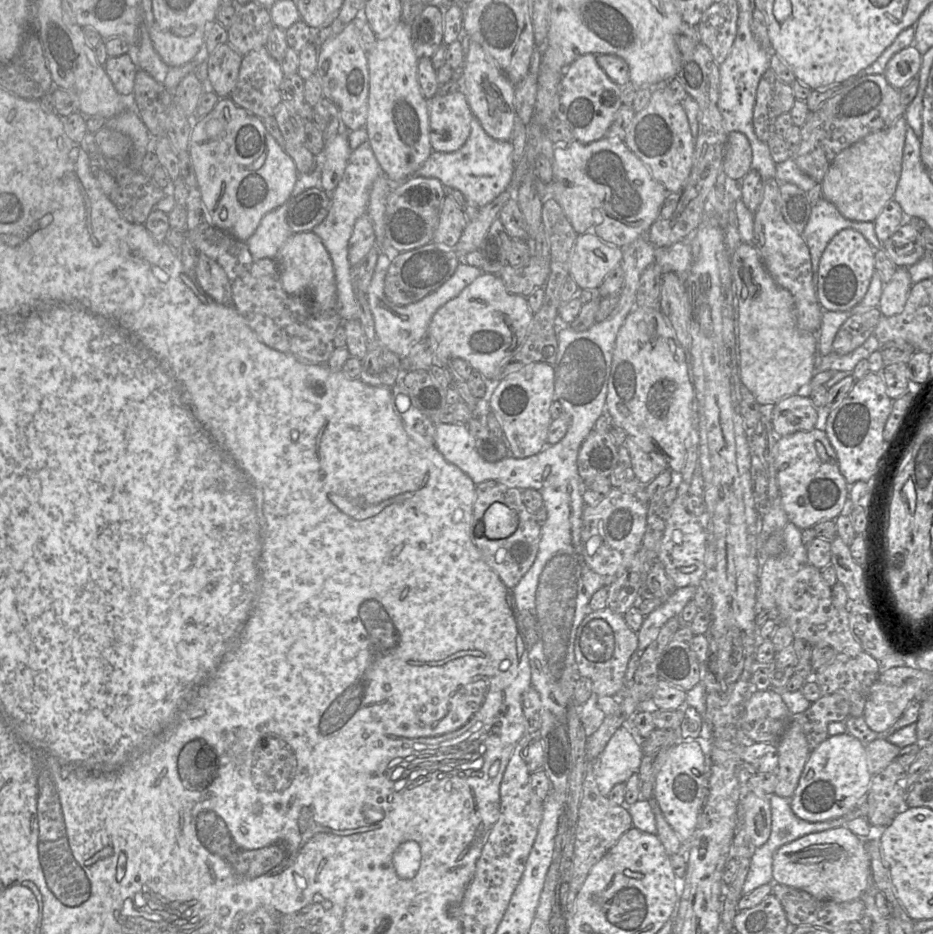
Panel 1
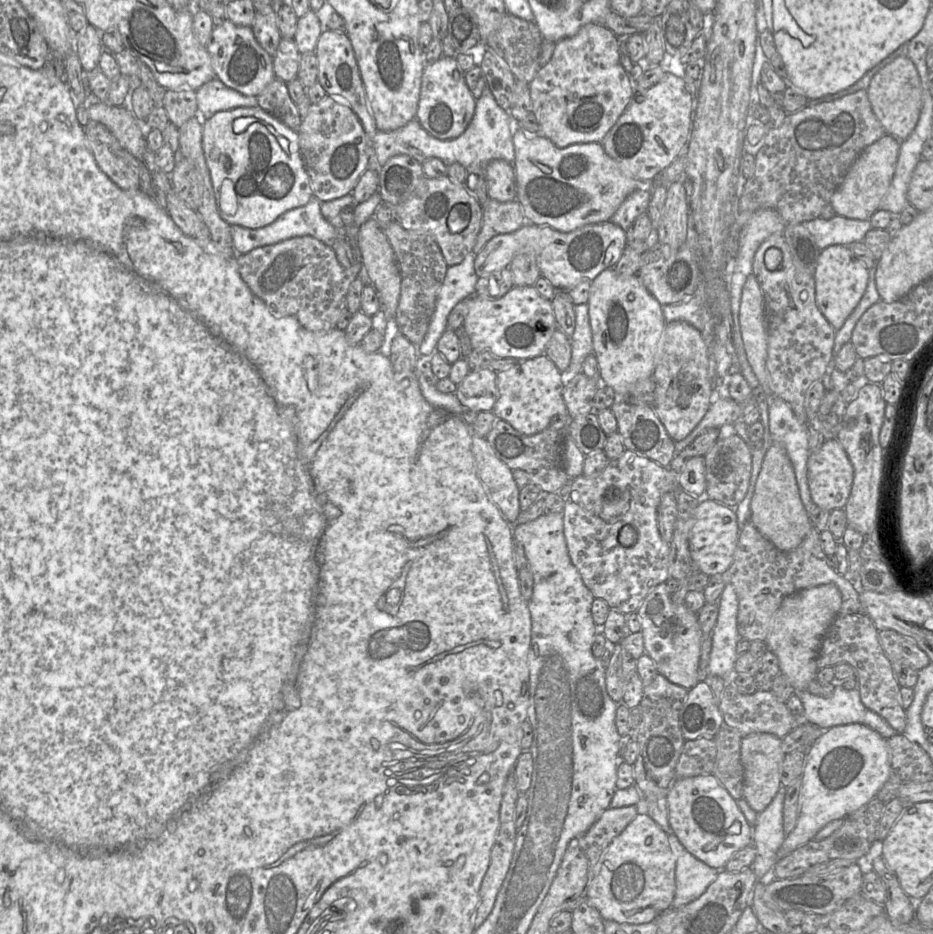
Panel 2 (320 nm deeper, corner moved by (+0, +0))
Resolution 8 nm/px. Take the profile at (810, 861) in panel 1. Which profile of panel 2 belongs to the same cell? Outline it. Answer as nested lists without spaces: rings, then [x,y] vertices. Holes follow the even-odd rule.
[[[713,774],[675,779],[667,795],[668,821],[683,847],[715,870],[724,869],[731,856],[752,844],[752,826],[728,791]]]

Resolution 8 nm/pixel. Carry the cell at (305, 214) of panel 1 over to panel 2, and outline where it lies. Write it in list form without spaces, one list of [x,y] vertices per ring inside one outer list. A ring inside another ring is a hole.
[[[345,207],[340,217],[346,226],[345,234],[356,258],[355,265],[350,269],[341,266],[331,246],[312,236],[290,238],[237,255],[237,269],[241,279],[274,316],[294,316],[305,329],[316,333],[326,333],[337,328],[343,312],[348,309],[350,285],[363,275],[362,258],[357,245],[360,227],[354,224],[353,207]]]

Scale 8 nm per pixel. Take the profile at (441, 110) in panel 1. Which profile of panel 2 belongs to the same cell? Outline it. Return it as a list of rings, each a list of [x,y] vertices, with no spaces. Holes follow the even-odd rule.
[[[442,55],[437,61],[425,64],[416,118],[428,133],[440,140],[459,137],[472,120],[475,107],[476,99],[456,58]]]

